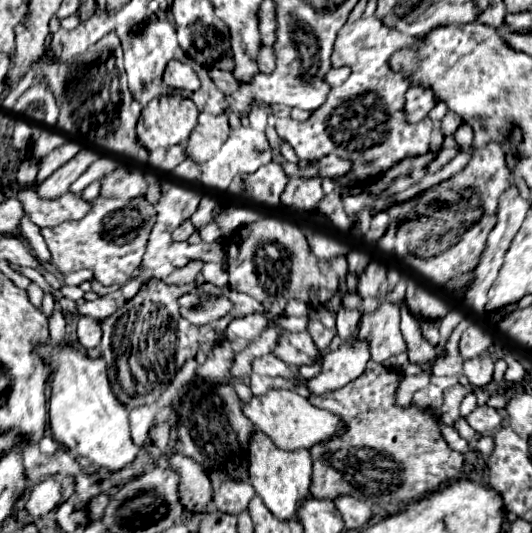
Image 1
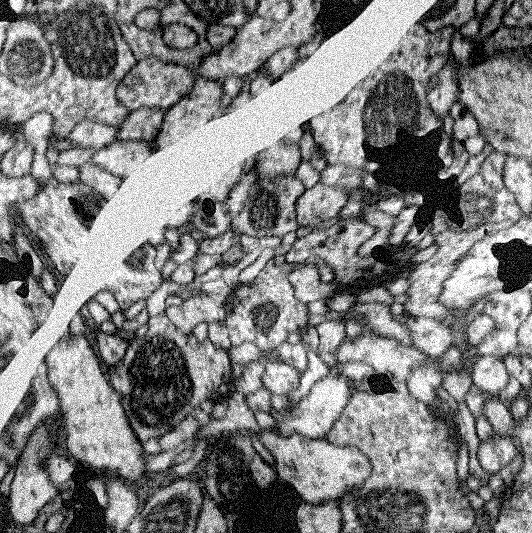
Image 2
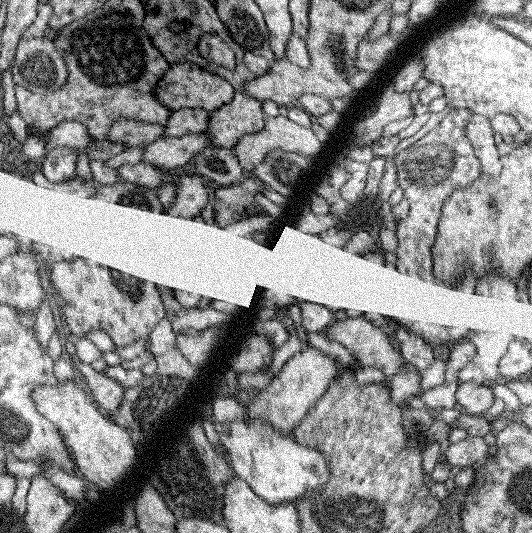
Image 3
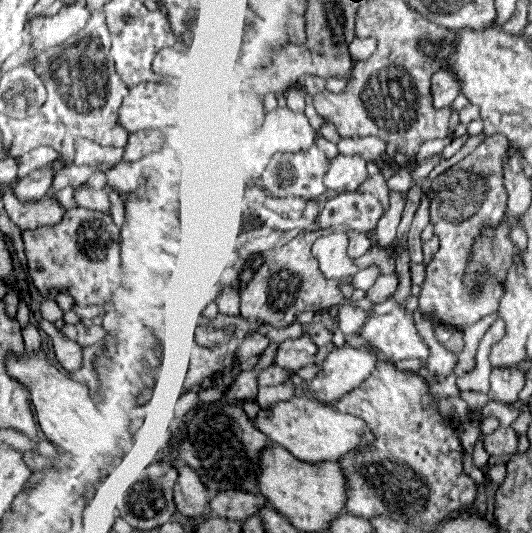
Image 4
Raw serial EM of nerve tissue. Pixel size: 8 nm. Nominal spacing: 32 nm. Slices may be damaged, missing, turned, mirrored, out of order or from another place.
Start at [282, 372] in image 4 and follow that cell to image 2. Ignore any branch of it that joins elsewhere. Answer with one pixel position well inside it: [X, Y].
[262, 401]

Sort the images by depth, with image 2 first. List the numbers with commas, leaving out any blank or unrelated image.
2, 3, 4, 1

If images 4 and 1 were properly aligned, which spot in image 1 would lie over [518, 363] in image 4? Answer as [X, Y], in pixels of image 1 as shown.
[488, 348]

